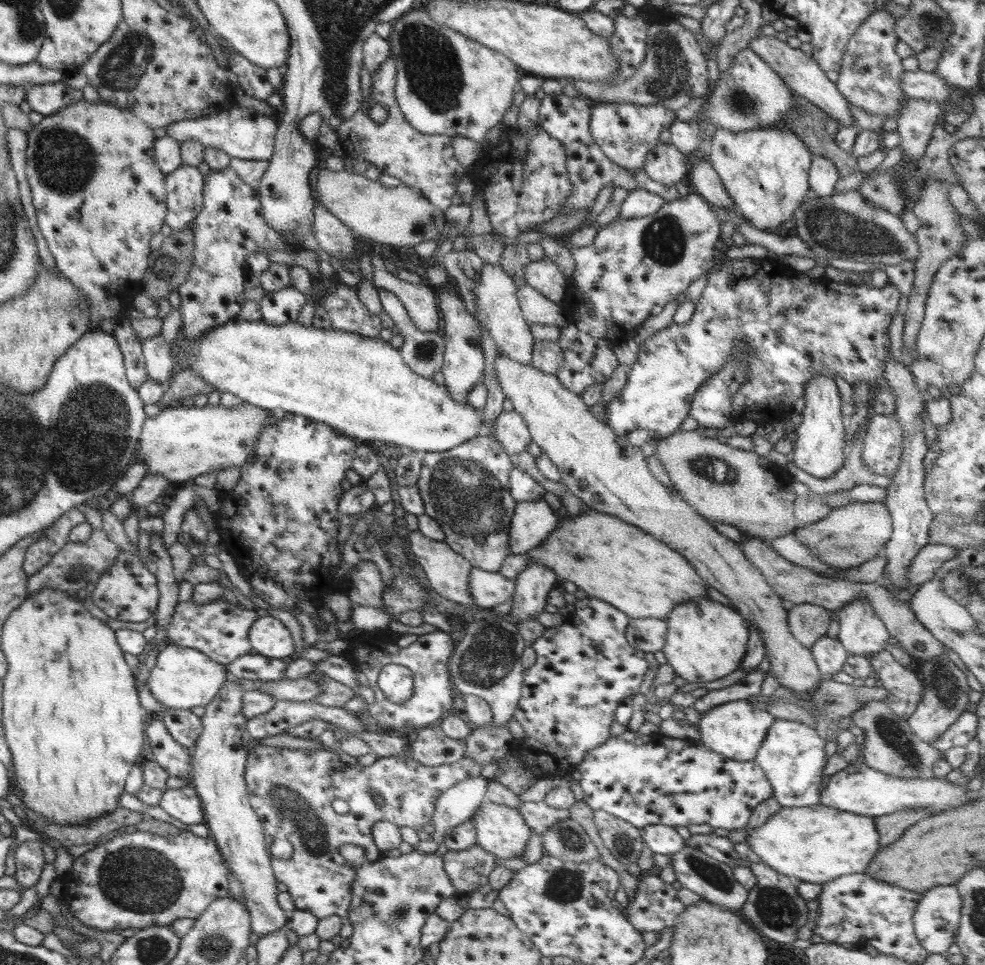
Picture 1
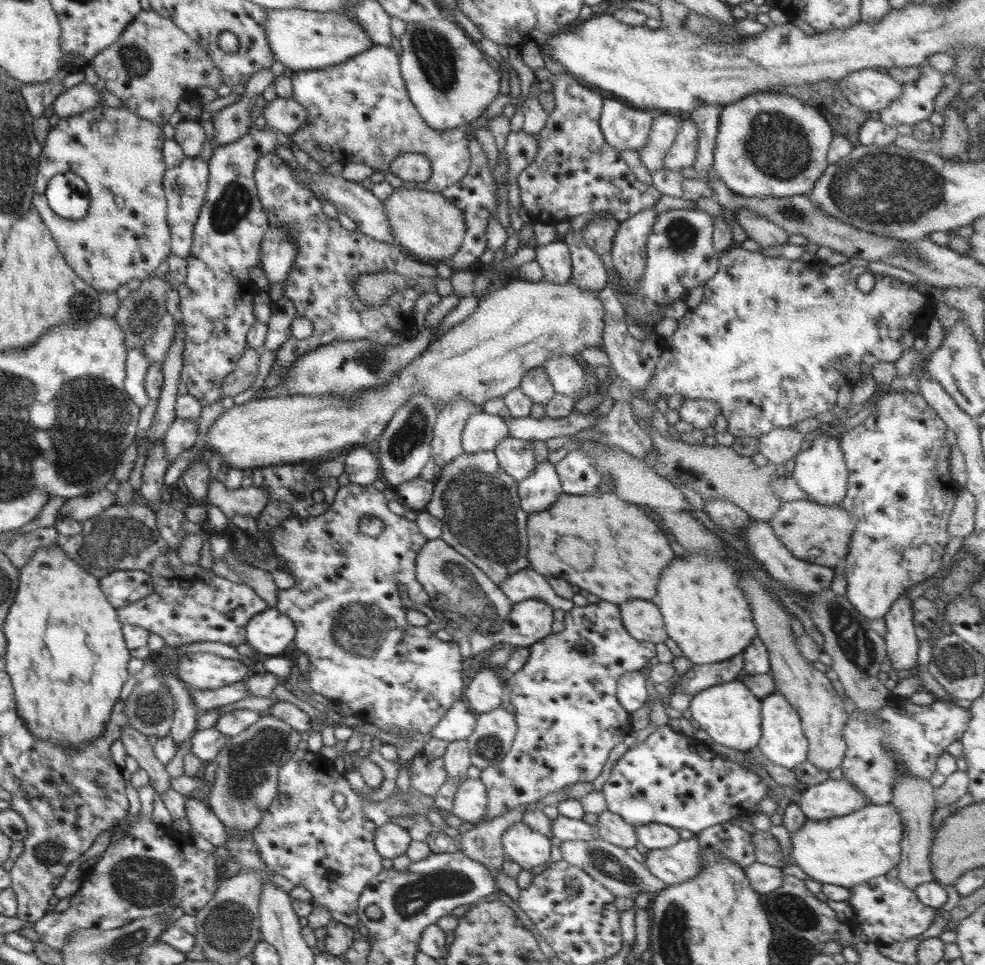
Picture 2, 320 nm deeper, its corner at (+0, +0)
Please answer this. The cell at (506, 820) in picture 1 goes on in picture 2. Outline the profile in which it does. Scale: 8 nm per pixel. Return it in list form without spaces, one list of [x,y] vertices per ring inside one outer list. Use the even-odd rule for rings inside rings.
[[[523,820],[504,831],[502,848],[523,869],[531,870],[550,860],[550,839],[530,828]]]

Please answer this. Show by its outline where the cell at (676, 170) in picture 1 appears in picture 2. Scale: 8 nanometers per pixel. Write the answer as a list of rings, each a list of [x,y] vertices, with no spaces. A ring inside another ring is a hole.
[[[690,117],[680,121],[676,140],[662,160],[663,169],[666,171],[680,172],[685,168],[694,166],[696,160],[699,137],[697,124]]]

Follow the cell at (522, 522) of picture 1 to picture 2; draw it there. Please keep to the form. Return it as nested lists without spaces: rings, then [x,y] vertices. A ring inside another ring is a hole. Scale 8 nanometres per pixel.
[[[548,460],[537,463],[533,473],[517,486],[517,495],[521,498],[519,505],[528,515],[548,509],[562,493],[562,483],[555,465]]]

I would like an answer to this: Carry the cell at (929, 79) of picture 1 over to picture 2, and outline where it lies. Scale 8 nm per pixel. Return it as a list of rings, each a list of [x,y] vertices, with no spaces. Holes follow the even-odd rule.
[[[877,69],[858,70],[837,83],[848,102],[870,113],[886,108],[903,91],[903,83]]]

